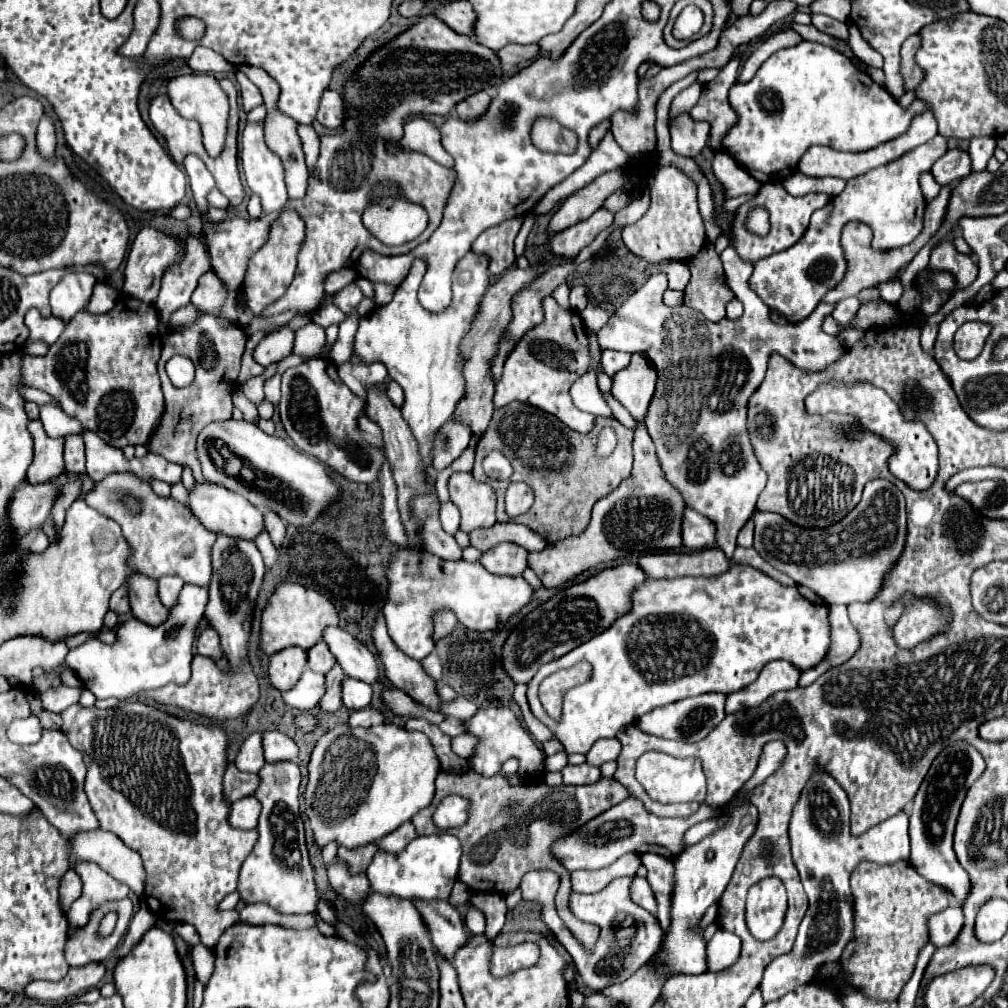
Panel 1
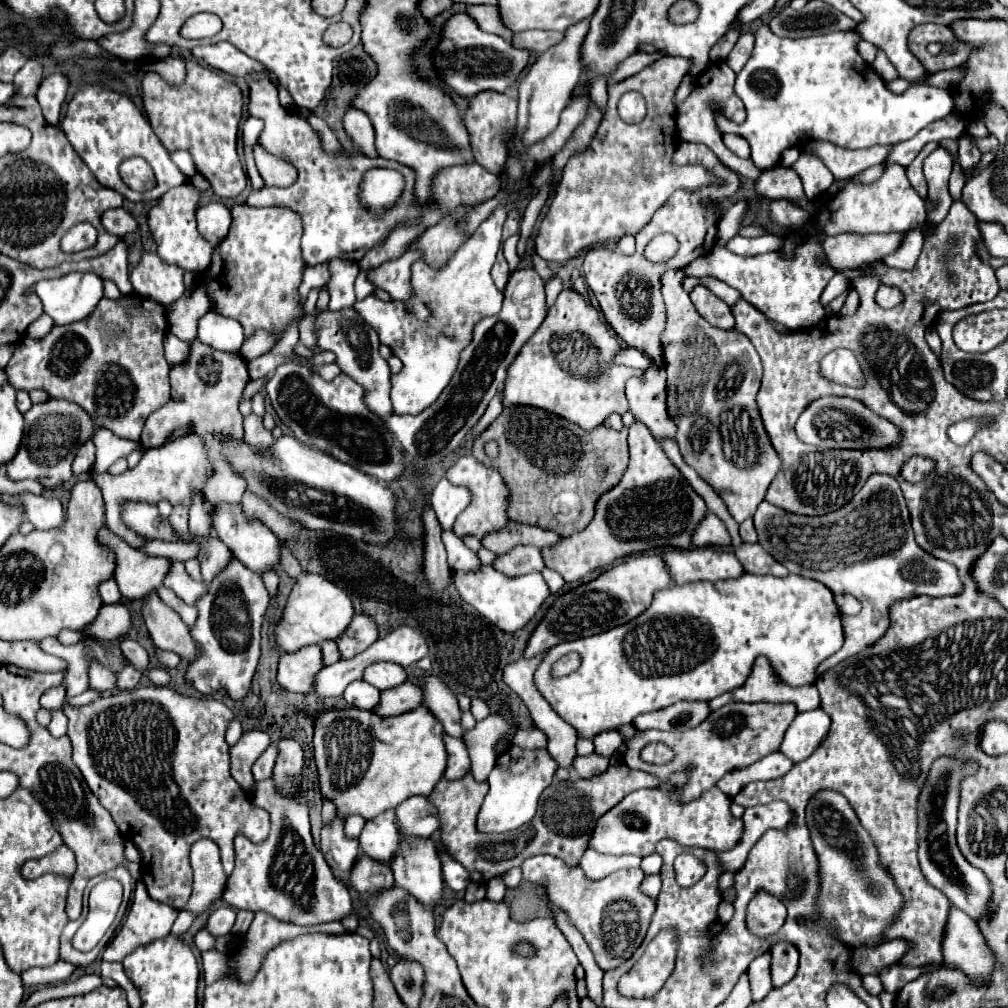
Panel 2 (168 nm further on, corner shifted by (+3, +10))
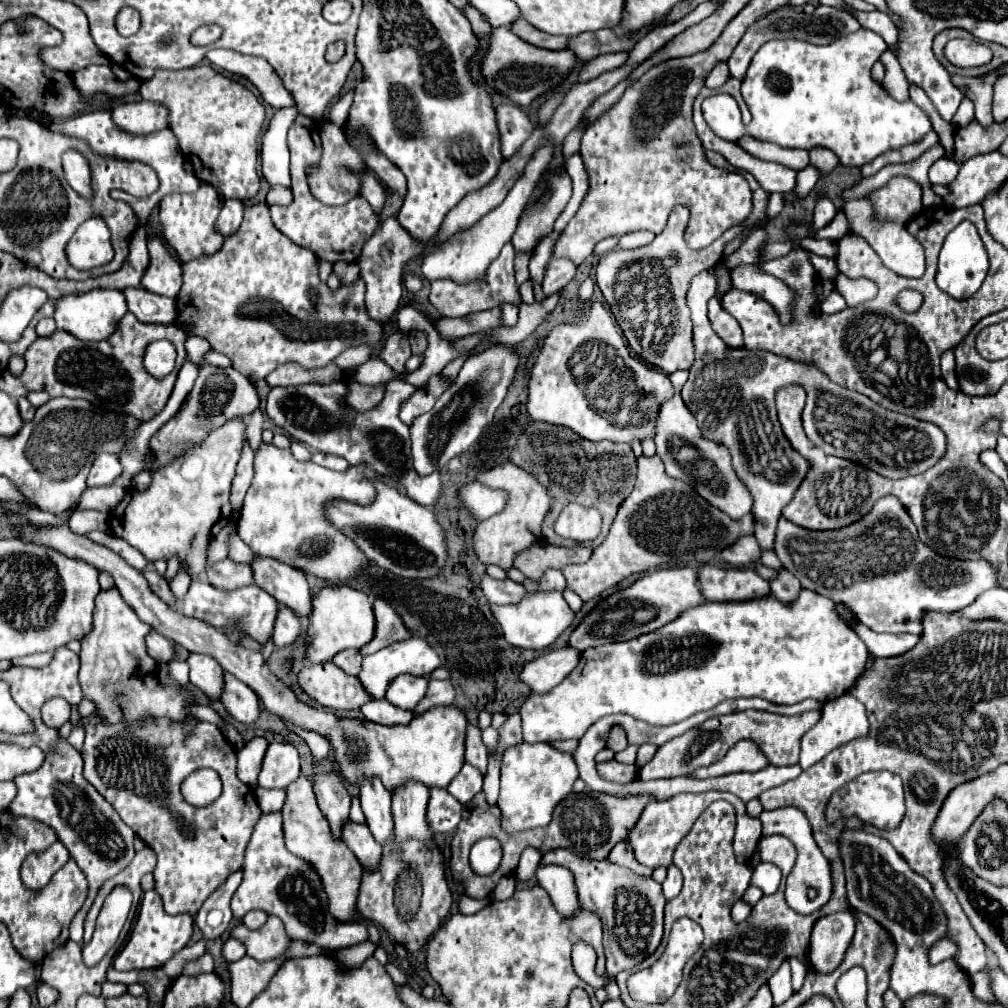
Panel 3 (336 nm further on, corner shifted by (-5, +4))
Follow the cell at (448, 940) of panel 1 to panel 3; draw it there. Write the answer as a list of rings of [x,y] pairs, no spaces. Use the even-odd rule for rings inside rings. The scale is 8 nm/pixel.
[[[408,781],[404,787],[392,791],[392,815],[396,839],[418,837],[426,841],[430,837],[426,825],[426,805],[430,789],[422,783]]]

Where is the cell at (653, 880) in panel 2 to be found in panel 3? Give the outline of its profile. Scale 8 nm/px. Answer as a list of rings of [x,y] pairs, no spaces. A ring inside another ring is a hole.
[[[674,865],[668,869],[668,877],[666,877],[666,881],[662,883],[662,887],[664,887],[664,897],[666,899],[672,899],[672,897],[676,897],[678,893],[680,893],[680,889],[682,889],[682,873],[680,873],[680,869],[676,869]]]

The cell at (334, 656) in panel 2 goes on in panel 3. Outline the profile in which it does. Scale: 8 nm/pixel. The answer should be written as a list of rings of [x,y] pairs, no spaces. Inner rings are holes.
[[[348,649],[348,651],[342,651],[334,657],[334,663],[346,671],[348,675],[358,675],[360,673],[360,667],[362,667],[362,655],[358,649]]]

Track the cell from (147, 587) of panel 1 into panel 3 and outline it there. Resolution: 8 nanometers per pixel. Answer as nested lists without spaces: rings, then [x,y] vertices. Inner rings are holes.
[[[190,653],[188,657],[190,665],[190,683],[198,687],[208,699],[220,701],[220,691],[224,691],[224,671],[216,659],[210,655],[194,655]]]

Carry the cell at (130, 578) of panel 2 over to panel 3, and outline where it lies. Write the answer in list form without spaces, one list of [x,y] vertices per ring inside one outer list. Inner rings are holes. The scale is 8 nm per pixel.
[[[178,571],[178,575],[172,579],[170,587],[172,587],[172,593],[176,595],[176,599],[182,601],[184,595],[186,595],[186,591],[188,591],[188,587],[190,587],[190,577],[184,571]]]

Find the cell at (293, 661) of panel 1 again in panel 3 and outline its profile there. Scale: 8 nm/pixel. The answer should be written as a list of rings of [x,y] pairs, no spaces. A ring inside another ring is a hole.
[[[332,661],[328,663],[308,663],[300,675],[300,687],[318,703],[330,709],[360,709],[364,703],[372,701],[372,695],[364,691],[358,677],[352,677]]]

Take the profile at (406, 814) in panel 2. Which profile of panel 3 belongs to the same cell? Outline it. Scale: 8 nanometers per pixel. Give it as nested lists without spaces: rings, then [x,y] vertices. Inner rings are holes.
[[[432,787],[430,789],[430,803],[426,819],[432,825],[434,833],[450,833],[458,827],[462,813],[462,803],[454,799],[446,789]]]

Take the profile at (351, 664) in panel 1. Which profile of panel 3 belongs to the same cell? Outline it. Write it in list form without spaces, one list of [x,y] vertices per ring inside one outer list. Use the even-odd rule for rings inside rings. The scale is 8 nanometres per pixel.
[[[400,675],[390,683],[386,699],[396,707],[414,711],[420,699],[426,695],[426,687],[428,687],[428,681],[424,677]]]

